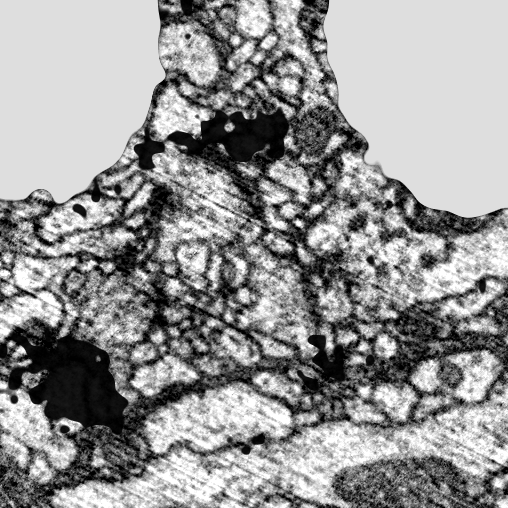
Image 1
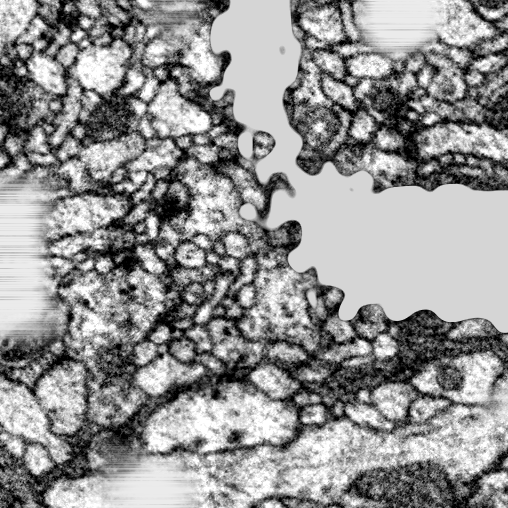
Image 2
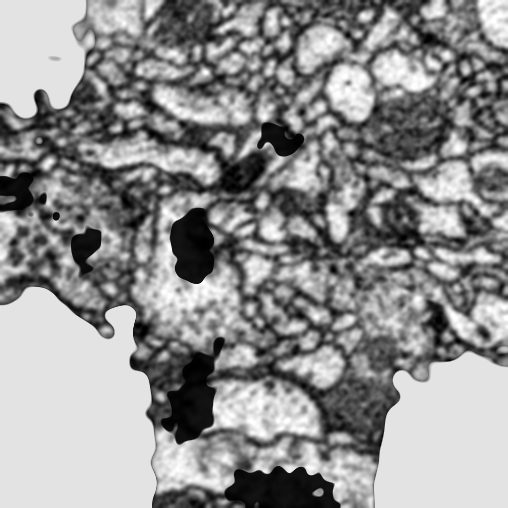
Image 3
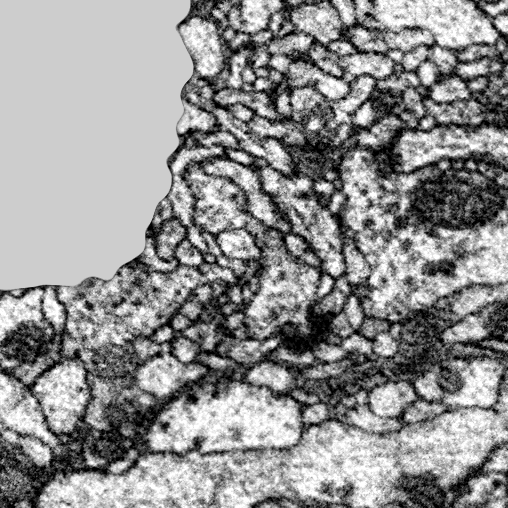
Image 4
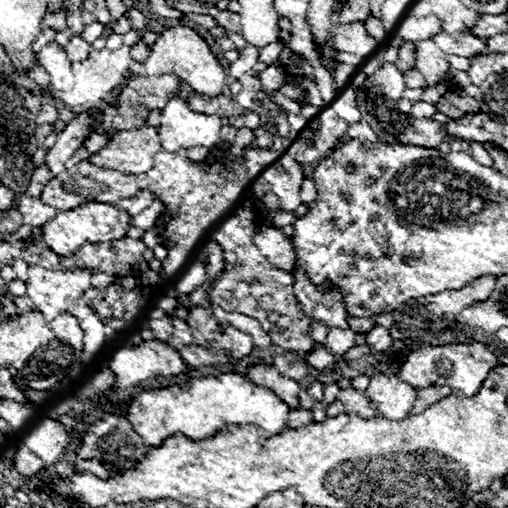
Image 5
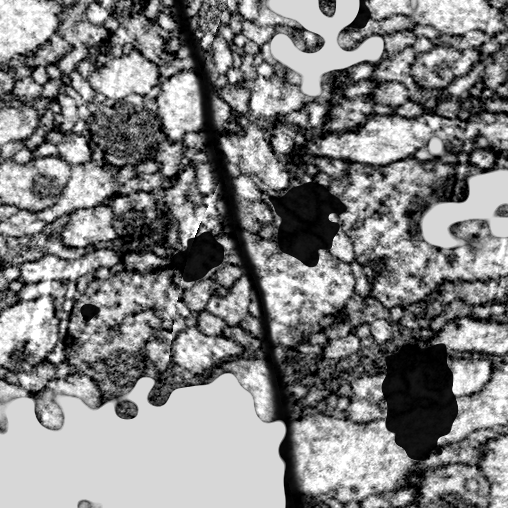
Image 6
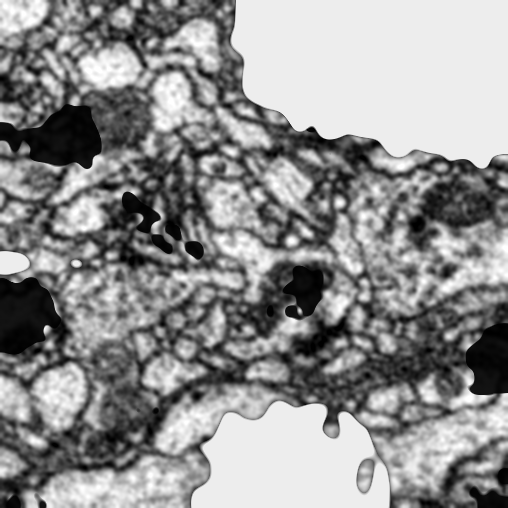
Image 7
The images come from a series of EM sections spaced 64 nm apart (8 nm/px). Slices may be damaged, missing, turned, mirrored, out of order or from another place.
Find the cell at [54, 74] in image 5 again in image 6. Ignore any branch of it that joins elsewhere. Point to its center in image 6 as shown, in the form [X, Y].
[69, 110]

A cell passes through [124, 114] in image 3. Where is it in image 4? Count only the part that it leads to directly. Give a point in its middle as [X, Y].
[413, 100]

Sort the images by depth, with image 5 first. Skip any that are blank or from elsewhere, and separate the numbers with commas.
5, 1, 2, 4, 7, 6, 3

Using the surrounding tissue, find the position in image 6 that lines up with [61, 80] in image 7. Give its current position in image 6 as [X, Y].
[72, 91]

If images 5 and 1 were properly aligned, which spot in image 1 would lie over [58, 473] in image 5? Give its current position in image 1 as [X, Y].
[72, 486]

